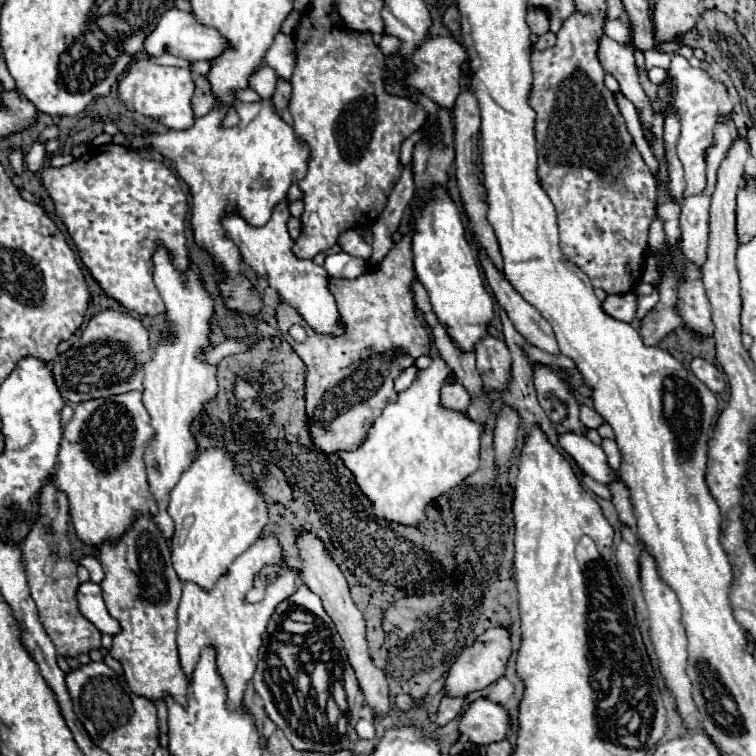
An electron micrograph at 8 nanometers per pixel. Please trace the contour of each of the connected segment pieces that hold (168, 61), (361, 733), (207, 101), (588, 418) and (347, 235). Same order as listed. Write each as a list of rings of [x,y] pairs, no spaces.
[[[164,54],[160,57],[149,57],[150,60],[153,60],[153,63],[158,65],[166,65],[166,66],[177,66],[182,68],[189,68],[190,62],[188,60],[182,59],[180,57],[175,57],[170,54]]]
[[[360,719],[356,725],[356,733],[360,739],[372,739],[374,737],[374,725],[368,719]]]
[[[200,75],[196,79],[196,91],[194,91],[194,97],[192,97],[192,109],[194,109],[194,117],[202,117],[206,115],[212,107],[214,107],[214,97],[210,93],[210,87],[208,87],[208,81]]]
[[[580,405],[580,421],[584,423],[584,427],[590,427],[590,429],[596,429],[600,423],[604,423],[600,419],[600,415],[594,409],[586,407],[586,405]]]
[[[348,229],[348,231],[340,233],[338,235],[338,245],[342,247],[342,251],[346,251],[350,255],[356,255],[356,257],[362,257],[362,259],[368,259],[370,253],[372,253],[372,247],[368,243],[364,243],[364,239],[354,229]]]

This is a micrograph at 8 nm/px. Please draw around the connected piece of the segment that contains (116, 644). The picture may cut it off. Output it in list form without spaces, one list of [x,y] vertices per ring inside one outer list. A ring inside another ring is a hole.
[[[140,517],[114,547],[106,543],[100,549],[100,563],[106,573],[100,587],[104,593],[108,613],[120,623],[120,631],[112,637],[112,647],[108,649],[108,653],[122,663],[124,679],[130,691],[148,701],[160,701],[172,695],[176,703],[184,705],[188,695],[188,683],[178,665],[178,649],[176,649],[176,609],[182,595],[182,581],[172,569],[168,539],[150,517]]]

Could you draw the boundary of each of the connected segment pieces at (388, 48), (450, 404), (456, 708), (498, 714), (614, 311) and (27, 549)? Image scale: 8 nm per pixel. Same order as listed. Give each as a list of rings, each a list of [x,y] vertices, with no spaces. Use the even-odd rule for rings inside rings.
[[[386,33],[383,34],[380,49],[385,57],[398,51],[399,47],[400,41],[396,37],[387,35]]]
[[[448,383],[440,391],[440,405],[450,411],[466,411],[470,403],[470,395],[464,391],[460,383]]]
[[[444,697],[444,699],[440,701],[438,713],[436,713],[436,725],[442,727],[442,725],[446,725],[448,721],[452,721],[456,715],[460,715],[462,703],[464,703],[462,697]]]
[[[476,699],[460,715],[460,733],[476,745],[502,741],[510,729],[510,717],[504,707],[488,699]]]
[[[630,291],[624,295],[608,295],[602,301],[602,309],[614,319],[630,323],[636,313],[636,297],[638,297],[636,291]]]
[[[50,481],[44,491],[40,491],[40,517],[32,527],[28,539],[22,543],[22,565],[28,577],[28,587],[34,603],[38,605],[40,621],[52,639],[56,651],[60,655],[88,653],[90,649],[100,647],[100,631],[88,623],[80,611],[76,611],[76,603],[72,603],[72,591],[76,591],[76,563],[70,553],[70,537],[68,537],[68,499],[64,493],[56,491]]]

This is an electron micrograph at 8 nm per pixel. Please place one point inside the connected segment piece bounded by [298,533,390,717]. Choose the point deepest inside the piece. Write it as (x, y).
(322, 576)

